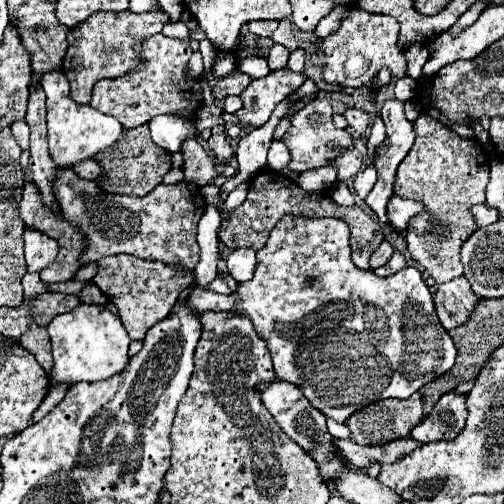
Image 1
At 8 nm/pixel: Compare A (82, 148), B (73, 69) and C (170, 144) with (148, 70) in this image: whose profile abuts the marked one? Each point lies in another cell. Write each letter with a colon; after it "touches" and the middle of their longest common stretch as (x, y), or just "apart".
A: touches (108, 114)
B: touches (126, 71)
C: touches (170, 114)

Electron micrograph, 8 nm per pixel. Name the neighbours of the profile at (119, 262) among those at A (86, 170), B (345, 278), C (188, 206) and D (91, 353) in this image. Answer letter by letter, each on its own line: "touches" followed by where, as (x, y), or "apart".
A: apart
B: touches (193, 282)
C: touches (146, 259)
D: touches (123, 326)

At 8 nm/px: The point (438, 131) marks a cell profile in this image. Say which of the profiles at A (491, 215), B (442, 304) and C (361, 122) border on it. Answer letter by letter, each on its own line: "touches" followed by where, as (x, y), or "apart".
A: touches (473, 214)
B: touches (450, 279)
C: apart

